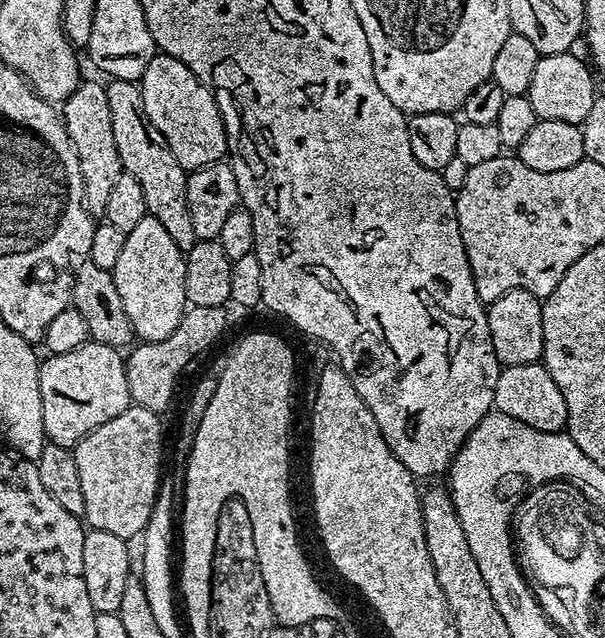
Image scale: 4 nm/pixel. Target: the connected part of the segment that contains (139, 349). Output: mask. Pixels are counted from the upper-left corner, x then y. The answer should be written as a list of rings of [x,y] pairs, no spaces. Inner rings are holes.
[[[189,305],[184,311],[182,320],[166,340],[157,342],[140,342],[127,351],[124,367],[126,368],[126,384],[130,384],[130,396],[133,403],[158,415],[172,402],[172,393],[176,390],[176,381],[180,373],[199,356],[208,350],[220,338],[220,333],[228,326],[229,311],[223,306],[202,308]]]

